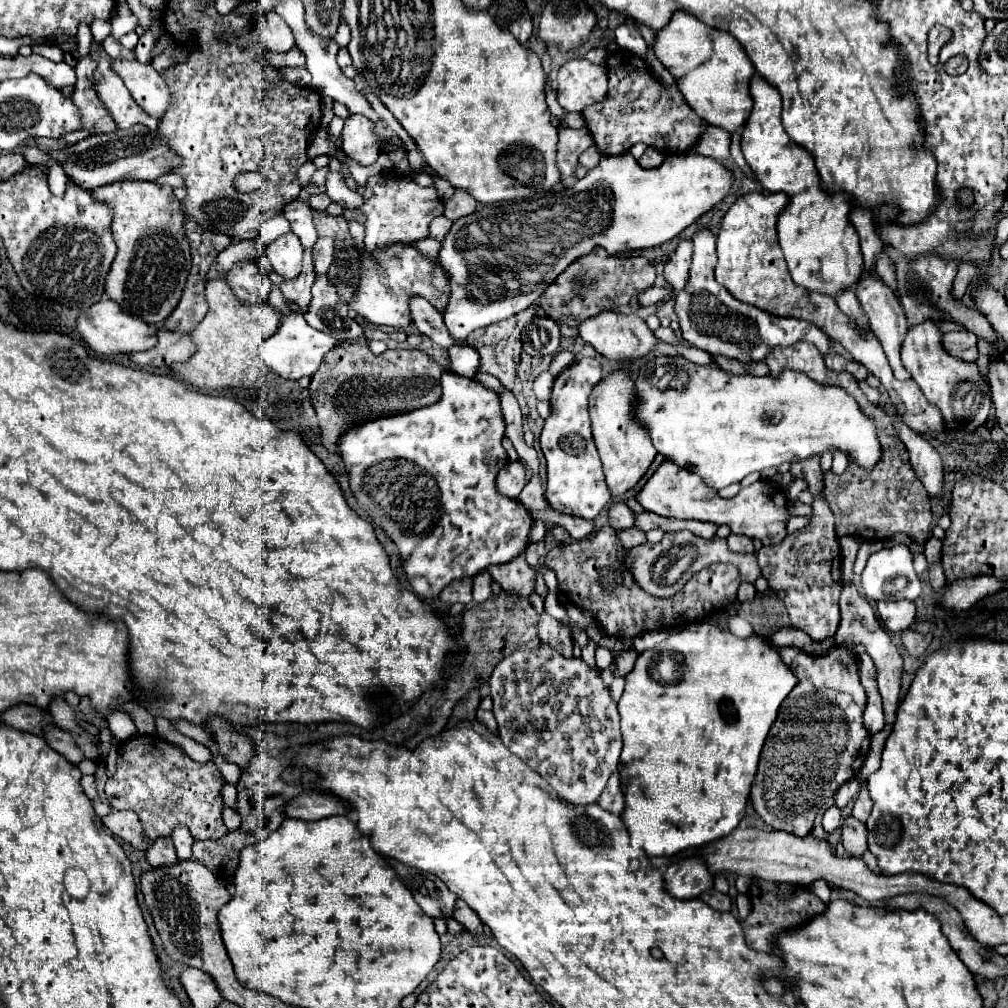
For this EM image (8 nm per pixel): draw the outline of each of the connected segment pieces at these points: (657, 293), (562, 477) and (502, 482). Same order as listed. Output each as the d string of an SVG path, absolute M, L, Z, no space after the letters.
M652 286L652 288L648 288L648 290L644 290L642 294L640 294L640 304L642 306L654 306L654 304L658 304L660 300L664 300L664 298L668 298L670 294L672 294L674 290L670 290L670 286Z
M578 358L564 368L554 380L550 416L546 418L540 434L540 448L548 466L546 500L550 508L586 520L596 518L610 502L610 490L602 474L602 462L592 440L588 418L588 396L598 380L602 380L602 368L594 358Z
M520 460L508 462L500 472L498 472L498 492L508 496L508 498L518 498L522 488L526 486L526 468L522 466Z

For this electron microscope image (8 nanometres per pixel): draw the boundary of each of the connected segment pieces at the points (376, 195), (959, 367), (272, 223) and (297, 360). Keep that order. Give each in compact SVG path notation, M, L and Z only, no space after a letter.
M382 174L366 184L366 198L364 204L358 210L346 210L344 218L356 220L360 224L366 224L366 254L372 254L374 248L384 248L394 242L418 242L426 238L428 224L436 218L436 202L438 202L438 216L444 214L444 204L438 198L436 200L436 188L424 188L404 176L398 174Z
M932 320L910 326L902 342L900 354L902 354L904 368L916 380L922 394L940 408L940 412L944 414L946 426L950 430L956 430L960 426L960 418L970 418L974 412L980 412L982 418L988 418L992 398L990 398L988 378L982 374L978 364L964 362L946 354L946 350L942 350L942 334L944 332L940 330L940 326Z
M278 214L278 216L274 216L274 218L268 220L268 228L266 228L268 242L272 242L274 238L278 238L284 232L288 232L288 222L282 218L282 214Z
M276 284L270 290L270 300L268 302L274 308L280 308L284 312L284 318L282 318L282 324L280 324L278 332L262 344L262 348L260 348L262 360L284 380L298 380L302 376L312 376L318 370L318 366L322 364L324 354L328 350L332 350L336 344L340 344L340 340L336 340L330 334L322 334L320 330L314 330L312 326L308 326L304 316L290 312L286 302L284 302L284 296L282 296L282 292Z

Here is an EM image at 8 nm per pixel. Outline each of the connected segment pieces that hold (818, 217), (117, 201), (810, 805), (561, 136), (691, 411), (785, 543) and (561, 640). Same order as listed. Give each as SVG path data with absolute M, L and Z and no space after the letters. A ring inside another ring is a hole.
M754 74L750 80L750 94L754 106L744 124L740 146L758 182L770 192L784 192L790 196L790 204L778 216L778 242L788 262L792 280L808 290L836 296L838 292L852 288L864 268L858 234L850 222L850 212L854 206L850 206L850 198L842 198L842 194L826 194L822 190L812 154L788 140L788 134L780 122L782 100L778 90L762 76Z
M112 182L110 186L100 186L92 190L94 198L106 202L114 208L112 236L118 246L118 254L106 278L106 296L122 306L124 312L142 318L150 324L162 324L180 302L188 272L190 272L190 244L184 234L184 212L176 200L172 186L162 186L156 182Z
M838 646L826 656L808 656L800 652L798 648L778 648L778 652L782 654L784 664L790 666L790 670L796 674L798 686L790 692L788 700L782 704L782 712L778 720L774 722L774 726L770 728L764 750L760 754L758 774L752 784L750 800L752 800L754 810L762 816L762 820L774 830L784 830L796 836L806 836L812 830L818 808L828 798L832 798L840 790L842 784L856 778L858 770L862 768L866 760L866 754L870 748L870 734L862 724L862 712L866 708L866 690L858 678L858 662L848 648ZM790 702L794 704L804 702L806 712L808 708L814 710L812 706L818 706L818 710L822 708L822 712L826 712L826 718L818 720L814 714L810 714L810 720L808 720L808 716L800 716L794 712L790 712L790 716L786 718L786 712L794 710L790 708Z
M560 128L558 130L558 158L556 158L556 166L558 166L560 174L562 174L562 178L566 178L566 186L572 186L576 182L574 170L578 166L578 156L588 146L592 146L592 138L590 138L586 128L582 128L582 130Z
M656 356L652 360L648 360L640 372L638 372L638 378L636 378L636 388L638 388L638 396L640 396L640 402L638 402L638 408L636 408L636 418L640 424L644 424L648 430L650 430L650 436L652 436L652 442L654 442L654 448L668 460L672 462L678 462L680 466L688 466L692 468L696 474L700 474L704 478L704 482L716 490L720 488L726 488L734 482L740 482L744 476L748 476L750 472L762 472L764 468L770 468L770 466L780 466L784 462L796 462L796 460L804 460L804 458L810 458L810 456L820 456L824 452L832 452L832 450L838 450L838 452L844 452L848 458L852 458L854 464L862 466L864 470L872 470L876 464L878 464L878 458L882 454L882 446L880 446L880 440L876 436L876 428L874 428L874 422L872 418L868 418L864 414L864 410L860 408L860 404L856 402L854 396L850 396L844 388L840 386L830 386L830 384L818 384L814 382L812 378L808 378L804 372L796 372L796 370L782 370L780 376L750 376L750 374L726 374L720 370L720 366L716 364L708 364L708 366L700 366L700 364L694 364L682 356Z
M814 498L810 522L802 530L786 534L778 546L764 546L756 558L770 590L782 598L792 628L806 632L814 642L832 638L840 622L838 598L842 590L842 560L840 542L834 532L834 514L830 514L828 502Z
M542 612L540 614L540 620L538 620L538 638L552 646L554 650L558 650L562 656L566 658L572 658L572 646L574 646L574 640L572 640L572 634L570 634L570 628L568 626L562 626L556 618L552 618L550 614Z

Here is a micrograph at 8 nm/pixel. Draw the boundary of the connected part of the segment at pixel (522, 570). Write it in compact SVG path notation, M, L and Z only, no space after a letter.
M520 554L520 558L514 558L514 562L506 562L506 566L490 566L488 572L506 592L528 596L534 590L536 572L528 566L524 554Z

